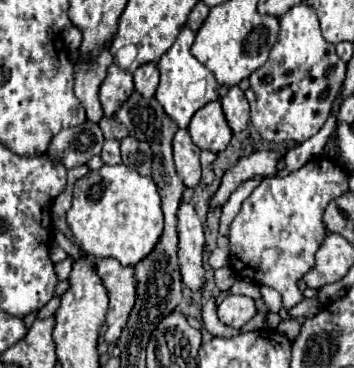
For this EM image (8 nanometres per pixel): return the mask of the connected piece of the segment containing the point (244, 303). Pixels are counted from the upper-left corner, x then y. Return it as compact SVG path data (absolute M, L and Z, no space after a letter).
M226 296L218 306L218 318L226 326L242 328L256 314L254 300L248 296Z

